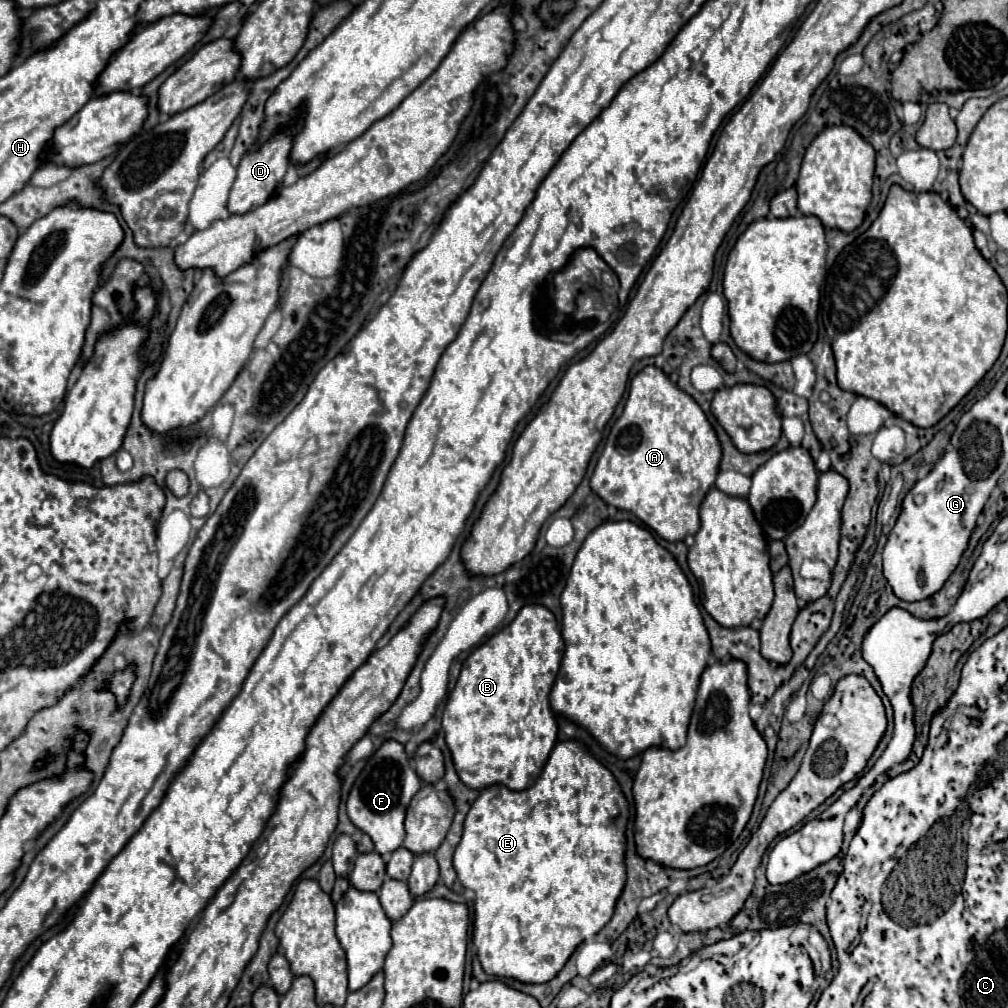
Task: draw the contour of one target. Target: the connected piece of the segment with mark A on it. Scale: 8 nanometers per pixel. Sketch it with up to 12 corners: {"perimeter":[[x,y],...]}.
{"perimeter":[[658,366],[590,486],[660,538],[698,532],[722,448]]}

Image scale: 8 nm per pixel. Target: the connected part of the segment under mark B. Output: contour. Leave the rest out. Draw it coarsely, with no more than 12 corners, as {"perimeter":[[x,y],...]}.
{"perimeter":[[528,604],[464,660],[442,728],[468,788],[538,780],[564,640]]}

